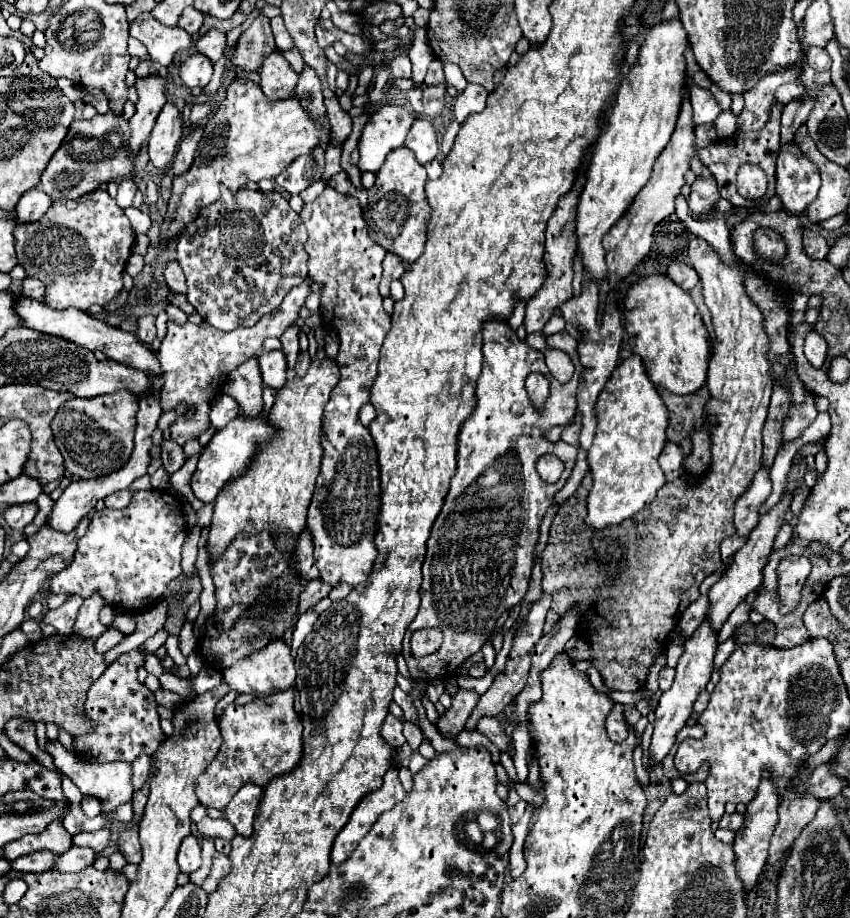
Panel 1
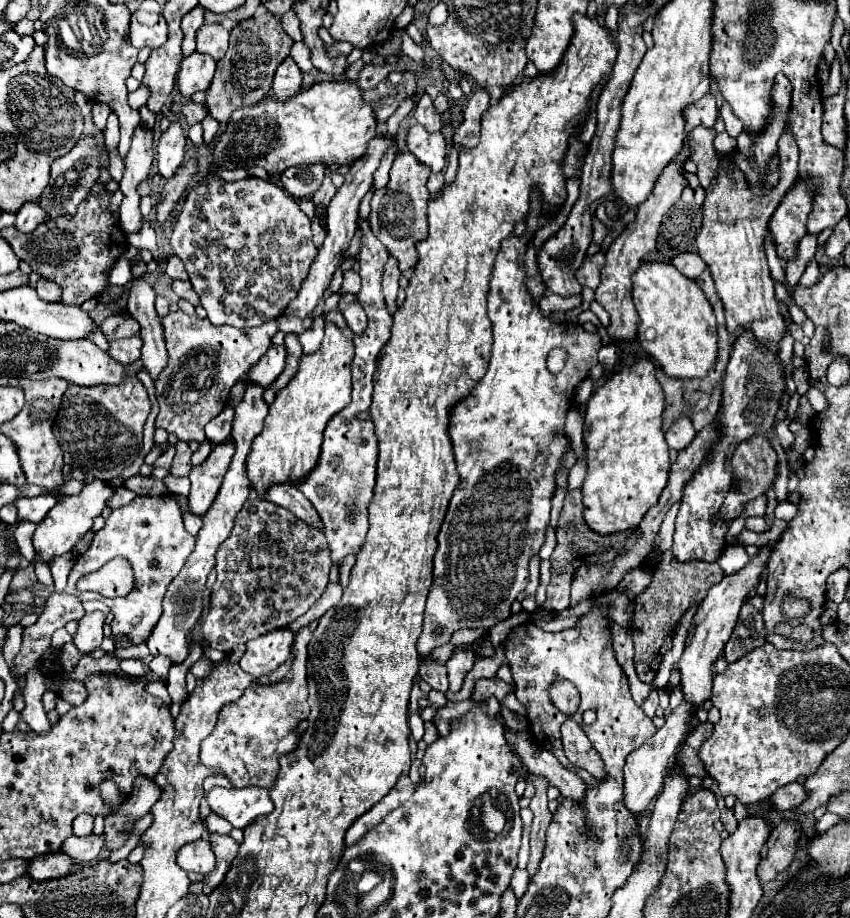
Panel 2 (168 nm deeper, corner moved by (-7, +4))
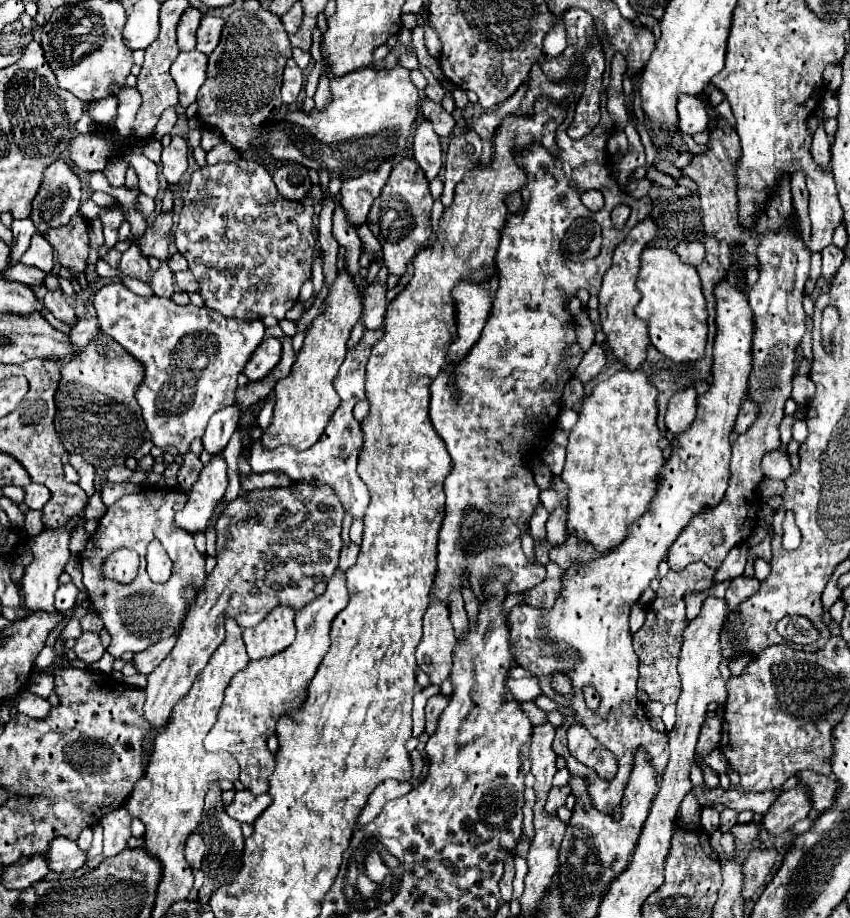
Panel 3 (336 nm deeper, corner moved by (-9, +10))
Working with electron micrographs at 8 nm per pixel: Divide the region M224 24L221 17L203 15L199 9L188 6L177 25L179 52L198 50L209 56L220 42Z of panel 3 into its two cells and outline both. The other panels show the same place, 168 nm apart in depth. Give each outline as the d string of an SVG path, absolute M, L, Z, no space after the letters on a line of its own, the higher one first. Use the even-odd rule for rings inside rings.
M188 6L182 16L180 16L177 25L177 42L179 52L188 52L196 50L197 30L200 26L203 13L195 7Z
M203 15L197 30L196 50L209 56L218 46L225 20L218 16Z

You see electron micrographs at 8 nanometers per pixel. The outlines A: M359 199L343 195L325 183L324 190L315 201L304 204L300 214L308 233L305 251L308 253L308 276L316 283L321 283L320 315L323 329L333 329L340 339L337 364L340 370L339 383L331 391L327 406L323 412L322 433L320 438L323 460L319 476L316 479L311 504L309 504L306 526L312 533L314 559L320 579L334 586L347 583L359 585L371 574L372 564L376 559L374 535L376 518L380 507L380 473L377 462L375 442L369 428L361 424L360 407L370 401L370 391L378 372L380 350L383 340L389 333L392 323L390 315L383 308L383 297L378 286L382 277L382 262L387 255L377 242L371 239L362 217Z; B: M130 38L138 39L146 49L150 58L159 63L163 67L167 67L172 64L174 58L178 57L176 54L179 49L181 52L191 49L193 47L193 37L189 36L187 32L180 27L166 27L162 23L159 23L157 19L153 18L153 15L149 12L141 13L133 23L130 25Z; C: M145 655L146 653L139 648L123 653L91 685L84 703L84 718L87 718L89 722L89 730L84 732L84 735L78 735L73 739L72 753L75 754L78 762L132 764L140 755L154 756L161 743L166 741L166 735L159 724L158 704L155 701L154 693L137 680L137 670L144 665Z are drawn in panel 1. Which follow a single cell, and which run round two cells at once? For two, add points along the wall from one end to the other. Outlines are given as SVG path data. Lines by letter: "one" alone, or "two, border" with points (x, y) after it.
A: one
B: one
C: one

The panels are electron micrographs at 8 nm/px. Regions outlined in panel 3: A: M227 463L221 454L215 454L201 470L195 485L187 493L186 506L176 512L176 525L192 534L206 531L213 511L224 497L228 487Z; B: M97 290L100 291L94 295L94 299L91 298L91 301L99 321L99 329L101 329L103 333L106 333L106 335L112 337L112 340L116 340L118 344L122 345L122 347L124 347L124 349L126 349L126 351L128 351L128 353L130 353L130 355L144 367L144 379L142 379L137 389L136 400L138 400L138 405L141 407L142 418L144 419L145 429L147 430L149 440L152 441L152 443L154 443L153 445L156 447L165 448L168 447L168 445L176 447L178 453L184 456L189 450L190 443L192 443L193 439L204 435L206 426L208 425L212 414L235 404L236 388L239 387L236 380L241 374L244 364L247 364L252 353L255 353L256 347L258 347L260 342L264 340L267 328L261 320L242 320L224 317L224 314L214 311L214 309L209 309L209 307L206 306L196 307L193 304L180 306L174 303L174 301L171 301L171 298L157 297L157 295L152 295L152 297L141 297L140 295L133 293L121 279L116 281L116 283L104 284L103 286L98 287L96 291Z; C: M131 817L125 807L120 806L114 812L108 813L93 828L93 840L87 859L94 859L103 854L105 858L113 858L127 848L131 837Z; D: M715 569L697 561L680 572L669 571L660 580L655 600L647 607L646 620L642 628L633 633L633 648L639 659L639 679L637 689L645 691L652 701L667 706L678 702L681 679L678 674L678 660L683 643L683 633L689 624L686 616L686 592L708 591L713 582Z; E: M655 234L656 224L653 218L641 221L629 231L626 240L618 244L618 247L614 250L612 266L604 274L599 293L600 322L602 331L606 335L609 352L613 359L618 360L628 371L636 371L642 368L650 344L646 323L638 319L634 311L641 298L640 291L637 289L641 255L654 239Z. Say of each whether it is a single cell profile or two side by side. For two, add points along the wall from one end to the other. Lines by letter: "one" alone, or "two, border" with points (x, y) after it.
A: one
B: one
C: two, border (99, 823), (102, 830), (103, 853)
D: one
E: one

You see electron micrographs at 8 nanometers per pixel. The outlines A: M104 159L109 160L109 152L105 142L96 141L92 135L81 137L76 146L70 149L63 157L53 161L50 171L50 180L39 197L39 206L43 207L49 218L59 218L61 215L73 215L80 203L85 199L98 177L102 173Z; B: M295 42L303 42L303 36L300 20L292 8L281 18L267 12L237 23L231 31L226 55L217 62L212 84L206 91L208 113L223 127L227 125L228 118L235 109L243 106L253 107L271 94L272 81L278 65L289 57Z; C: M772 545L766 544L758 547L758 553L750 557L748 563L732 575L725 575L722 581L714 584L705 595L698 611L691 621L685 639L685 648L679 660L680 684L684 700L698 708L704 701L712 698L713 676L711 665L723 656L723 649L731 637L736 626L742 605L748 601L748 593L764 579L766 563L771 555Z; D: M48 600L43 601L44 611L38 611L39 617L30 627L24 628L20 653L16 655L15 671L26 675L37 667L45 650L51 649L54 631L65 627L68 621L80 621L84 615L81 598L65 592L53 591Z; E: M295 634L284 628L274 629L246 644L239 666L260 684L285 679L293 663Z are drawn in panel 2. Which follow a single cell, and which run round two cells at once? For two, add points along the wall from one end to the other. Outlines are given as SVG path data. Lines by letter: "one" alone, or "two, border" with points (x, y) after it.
A: one
B: two, border (281, 18), (281, 27), (295, 41)
C: one
D: one
E: two, border (291, 644), (288, 657), (271, 672), (263, 674), (256, 680)

